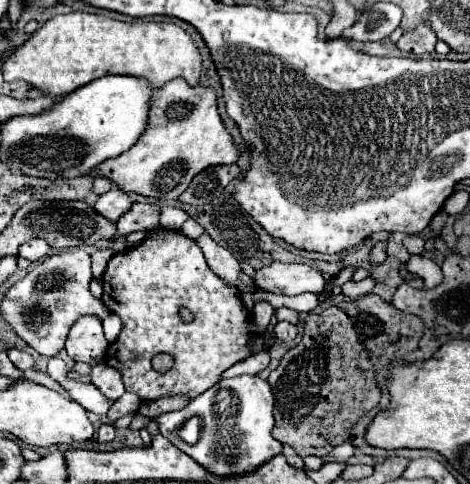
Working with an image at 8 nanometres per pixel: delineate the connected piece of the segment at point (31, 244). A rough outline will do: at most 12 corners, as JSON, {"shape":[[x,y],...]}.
{"shape":[[34,237],[20,245],[18,256],[36,263],[50,253],[48,241]]}

